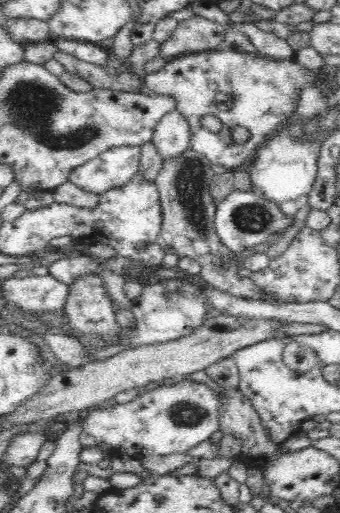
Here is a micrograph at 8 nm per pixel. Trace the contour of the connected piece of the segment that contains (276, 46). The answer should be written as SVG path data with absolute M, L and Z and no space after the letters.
M232 22L227 27L234 27L244 33L257 50L274 59L292 59L295 56L295 50L290 46L286 39L278 38L272 32L260 32L256 24L250 22L236 23Z

